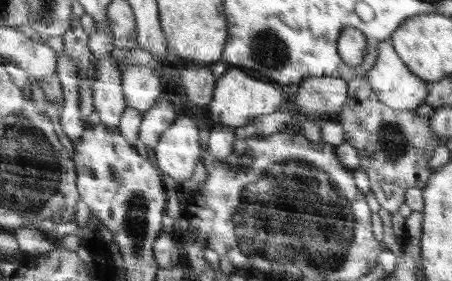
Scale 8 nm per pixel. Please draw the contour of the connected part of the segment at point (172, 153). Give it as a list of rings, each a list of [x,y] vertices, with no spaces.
[[[178,116],[155,146],[157,168],[181,185],[200,162],[198,130],[192,120]]]

